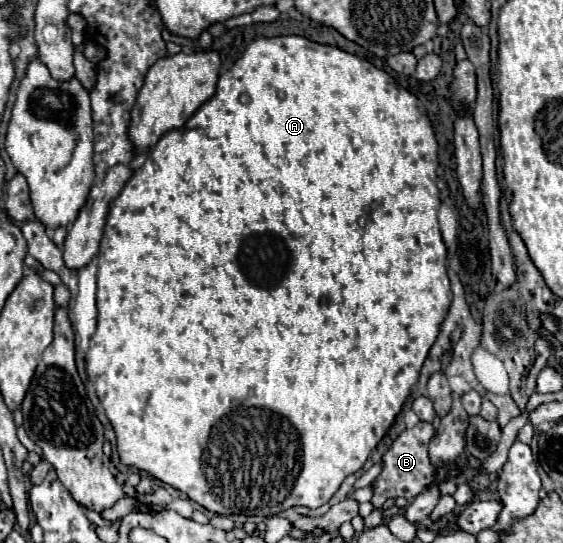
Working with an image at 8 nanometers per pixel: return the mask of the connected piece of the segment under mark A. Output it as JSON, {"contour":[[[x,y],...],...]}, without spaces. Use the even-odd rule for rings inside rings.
{"contour":[[[275,36],[275,38],[257,38],[253,40],[243,56],[233,64],[231,70],[227,70],[219,82],[217,82],[217,92],[211,100],[207,100],[195,114],[189,118],[189,122],[181,130],[171,130],[167,132],[155,146],[149,150],[147,162],[135,170],[133,178],[125,184],[121,194],[113,200],[105,224],[105,234],[101,240],[101,250],[97,254],[97,330],[91,336],[91,346],[89,346],[89,364],[87,364],[87,374],[95,384],[97,396],[101,400],[101,406],[105,408],[105,414],[109,422],[113,424],[113,430],[117,434],[117,452],[121,462],[127,466],[135,466],[139,470],[149,472],[151,476],[159,478],[161,482],[177,488],[179,492],[187,494],[193,502],[201,504],[203,508],[221,514],[221,516],[231,516],[231,514],[243,514],[243,516],[275,516],[291,506],[309,506],[309,508],[319,508],[329,502],[329,498],[339,490],[341,482],[349,476],[355,474],[357,470],[363,468],[367,462],[369,454],[373,448],[379,444],[379,440],[385,436],[389,426],[393,424],[395,416],[401,412],[401,406],[405,398],[409,396],[411,386],[417,382],[421,366],[427,358],[429,348],[433,346],[439,326],[443,318],[447,316],[447,310],[453,300],[453,292],[449,286],[447,278],[447,248],[443,244],[441,232],[439,232],[439,222],[437,222],[437,212],[439,212],[439,190],[435,186],[437,180],[437,140],[435,132],[431,128],[431,120],[427,116],[427,110],[419,102],[417,96],[413,96],[409,90],[397,86],[391,74],[385,70],[375,68],[371,62],[349,54],[341,48],[335,46],[325,46],[325,44],[313,44],[303,36]],[[321,298],[329,300],[329,306],[321,306]]]}

